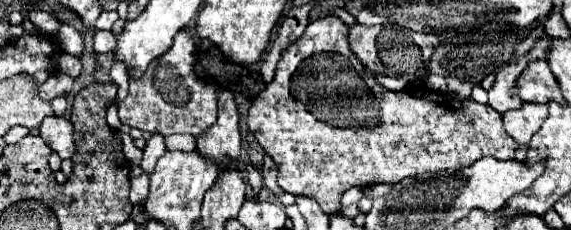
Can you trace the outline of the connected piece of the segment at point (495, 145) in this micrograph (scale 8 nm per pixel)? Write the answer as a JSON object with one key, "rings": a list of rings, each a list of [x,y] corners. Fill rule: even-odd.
{"rings":[[[325,16],[311,22],[305,34],[297,42],[289,44],[289,48],[283,52],[273,82],[255,98],[255,102],[249,108],[249,116],[247,116],[249,130],[255,134],[263,150],[273,158],[279,170],[277,184],[283,192],[295,196],[309,196],[317,200],[317,204],[325,214],[335,214],[335,210],[339,210],[341,206],[339,200],[343,192],[353,186],[397,184],[407,176],[415,176],[423,172],[459,170],[471,166],[473,162],[485,156],[497,160],[511,160],[515,156],[519,144],[513,142],[513,138],[509,138],[503,132],[501,114],[523,106],[515,82],[529,66],[529,62],[547,60],[547,54],[551,50],[549,36],[543,34],[541,38],[537,38],[537,42],[529,48],[529,52],[525,52],[513,62],[507,62],[497,72],[497,80],[489,90],[489,106],[483,106],[477,102],[467,102],[467,104],[459,102],[451,94],[439,94],[439,92],[409,94],[409,92],[391,92],[383,88],[373,76],[369,76],[367,70],[361,68],[361,62],[355,58],[355,54],[351,58],[347,32],[349,26],[345,26],[335,16]]]}

